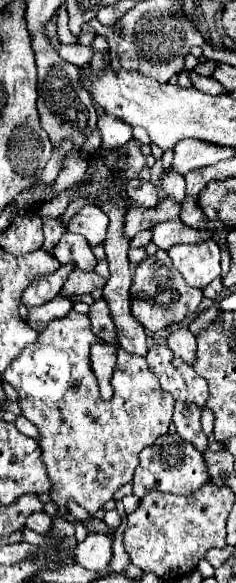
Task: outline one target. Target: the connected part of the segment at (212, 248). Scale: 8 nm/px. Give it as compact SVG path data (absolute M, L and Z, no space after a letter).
M212 239L170 247L168 255L190 287L204 289L212 279L220 277L220 247Z

